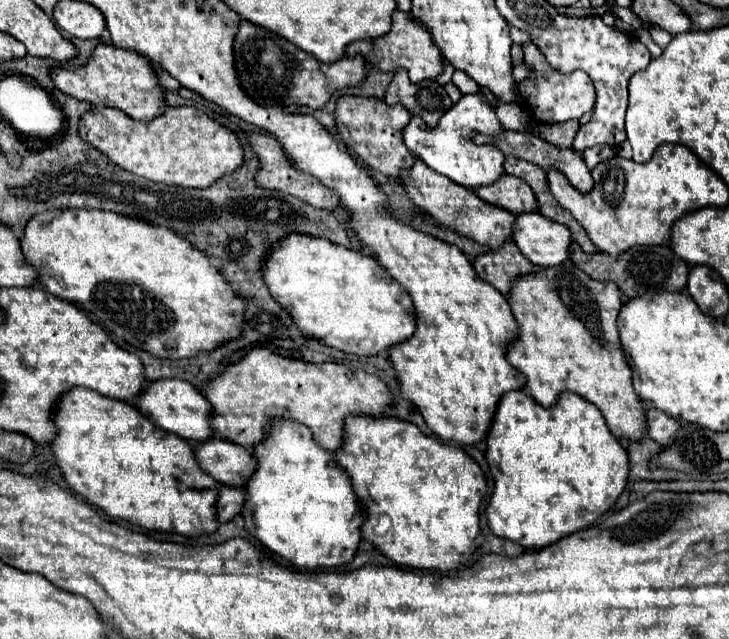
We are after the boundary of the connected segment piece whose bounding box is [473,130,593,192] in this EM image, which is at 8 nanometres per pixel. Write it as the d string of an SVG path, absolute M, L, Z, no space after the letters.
M505 130L499 136L485 136L485 134L475 134L475 144L491 144L495 148L499 148L501 152L515 156L519 160L527 160L531 164L537 164L541 168L555 168L559 172L565 174L565 178L579 190L579 192L591 192L593 190L593 178L591 178L591 170L587 168L587 164L583 162L581 154L575 152L573 148L559 148L555 144L545 142L543 138L535 136L535 134L521 134L521 132L513 132L513 130Z

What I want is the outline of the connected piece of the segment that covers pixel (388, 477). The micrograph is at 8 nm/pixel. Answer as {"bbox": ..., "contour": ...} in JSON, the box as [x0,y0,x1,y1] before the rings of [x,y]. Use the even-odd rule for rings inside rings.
{"bbox":[335,416,487,572],"contour":[[[349,416],[345,420],[345,438],[343,438],[343,446],[335,452],[335,458],[339,462],[341,468],[347,470],[347,474],[351,476],[353,480],[353,490],[361,502],[361,506],[365,508],[367,512],[367,522],[363,524],[363,538],[367,542],[373,542],[387,558],[391,558],[393,562],[397,564],[403,564],[403,566],[411,566],[411,568],[419,568],[419,570],[441,570],[441,572],[447,572],[447,570],[453,570],[461,564],[465,564],[473,552],[477,550],[477,536],[481,532],[479,528],[479,508],[481,508],[481,500],[483,496],[487,494],[487,478],[481,470],[481,466],[471,458],[467,456],[461,448],[455,448],[455,446],[447,446],[447,444],[441,444],[439,440],[435,438],[429,438],[425,436],[415,424],[411,424],[411,432],[409,432],[409,422],[405,420],[397,420],[397,418],[369,418],[369,416]],[[387,518],[389,520],[389,526],[381,526],[381,520]]]}

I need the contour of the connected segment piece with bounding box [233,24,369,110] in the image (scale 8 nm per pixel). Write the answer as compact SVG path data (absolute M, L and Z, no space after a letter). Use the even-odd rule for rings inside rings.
M239 24L235 36L235 68L241 88L261 106L309 106L323 108L335 90L343 86L363 84L367 76L367 62L343 58L335 64L315 62L315 58L295 44L287 42L283 36L269 32L257 24Z

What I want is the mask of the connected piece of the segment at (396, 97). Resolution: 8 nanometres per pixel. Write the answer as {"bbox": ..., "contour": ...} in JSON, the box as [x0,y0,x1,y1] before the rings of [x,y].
{"bbox":[383,70,453,128],"contour":[[[399,70],[395,74],[383,100],[387,104],[405,106],[413,116],[423,118],[423,122],[431,128],[435,128],[439,118],[453,106],[441,84],[437,84],[435,80],[423,80],[421,84],[413,84],[407,70]]]}

